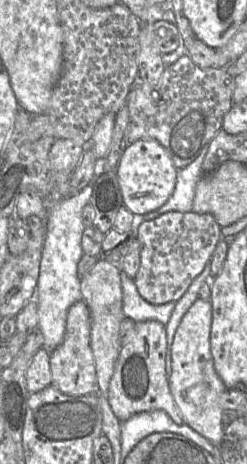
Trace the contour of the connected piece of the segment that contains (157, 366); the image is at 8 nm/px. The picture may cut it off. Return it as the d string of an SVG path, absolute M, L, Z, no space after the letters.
M156 320L136 323L131 339L120 348L107 393L108 402L120 422L138 413L163 410L176 424L184 424L166 375L166 350L167 334L164 324Z

